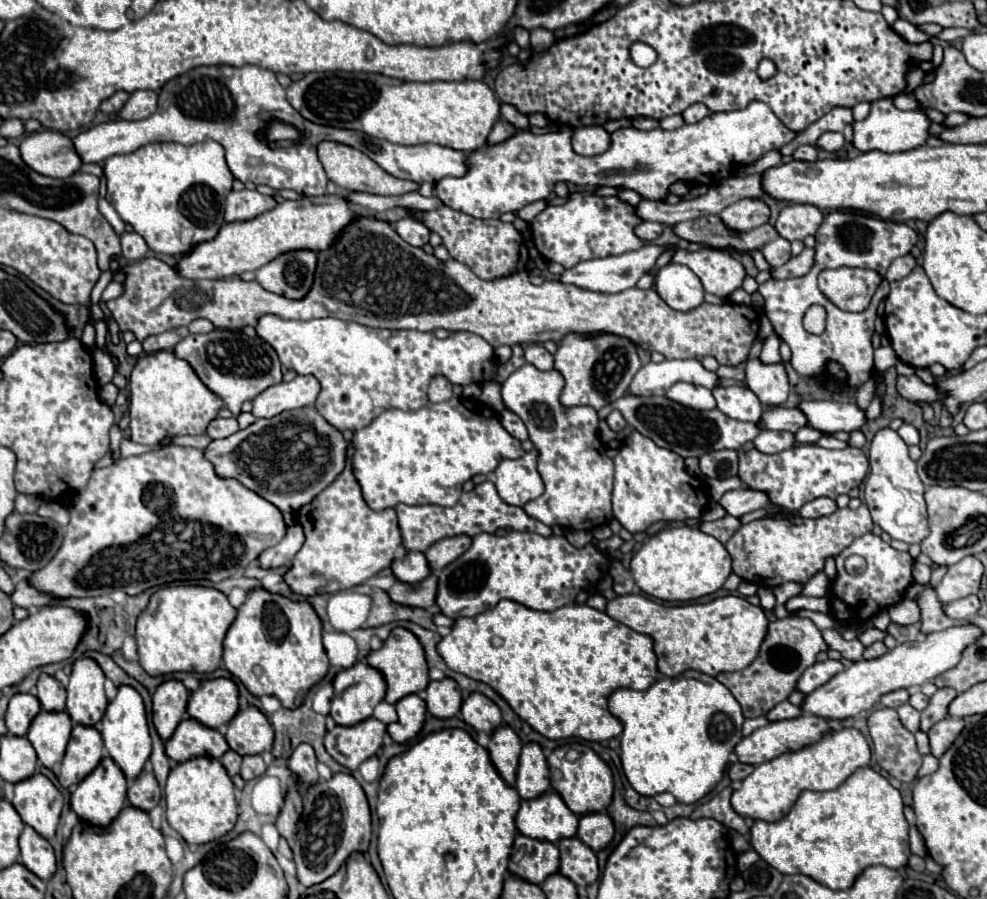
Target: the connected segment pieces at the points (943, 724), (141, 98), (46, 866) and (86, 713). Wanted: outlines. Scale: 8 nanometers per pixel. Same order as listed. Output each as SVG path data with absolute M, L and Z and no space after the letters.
M950 719L938 721L938 723L928 731L932 755L934 755L936 759L940 759L940 757L944 755L944 751L954 743L954 739L958 737L958 733L960 733L962 729L964 729L964 721L962 721L962 719L956 719L956 721L950 721Z
M134 91L126 105L118 111L118 119L124 121L140 121L150 117L156 111L156 91Z
M24 827L20 835L20 859L26 869L30 869L36 877L48 881L56 871L54 849L48 839L40 837L32 827Z
M78 659L74 663L66 687L66 713L74 723L94 727L102 719L110 703L105 693L106 679L92 659Z

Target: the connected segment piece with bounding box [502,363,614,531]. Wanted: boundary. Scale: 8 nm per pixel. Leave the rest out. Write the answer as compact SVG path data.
M530 363L516 369L502 383L502 401L504 401L504 405L524 421L524 425L528 427L528 433L530 433L530 441L540 451L538 473L540 473L546 489L538 499L526 503L524 511L530 517L542 521L548 527L560 525L560 527L566 527L566 529L592 531L592 529L596 529L600 525L608 525L612 521L612 501L610 501L610 497L612 497L614 483L614 463L606 455L606 445L596 435L596 429L598 429L596 411L592 407L564 409L560 405L560 401L558 401L562 387L564 387L564 379L562 379L562 375L558 371L538 371Z

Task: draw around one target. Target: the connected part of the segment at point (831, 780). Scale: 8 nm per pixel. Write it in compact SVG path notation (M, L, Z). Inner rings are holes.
M840 729L840 731L826 731L822 733L820 741L806 745L798 751L784 753L772 761L760 763L740 785L740 789L732 795L732 807L742 817L764 819L764 821L778 821L788 815L790 807L798 799L800 791L832 791L840 783L844 783L856 769L866 767L870 763L870 747L864 735L854 729Z

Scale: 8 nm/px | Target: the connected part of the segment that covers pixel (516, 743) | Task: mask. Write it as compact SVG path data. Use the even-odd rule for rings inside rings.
M500 725L492 733L490 743L488 743L488 753L490 753L490 759L492 759L494 767L496 767L496 771L500 773L500 777L508 785L514 785L520 751L522 751L522 743L520 743L518 735L510 727Z

